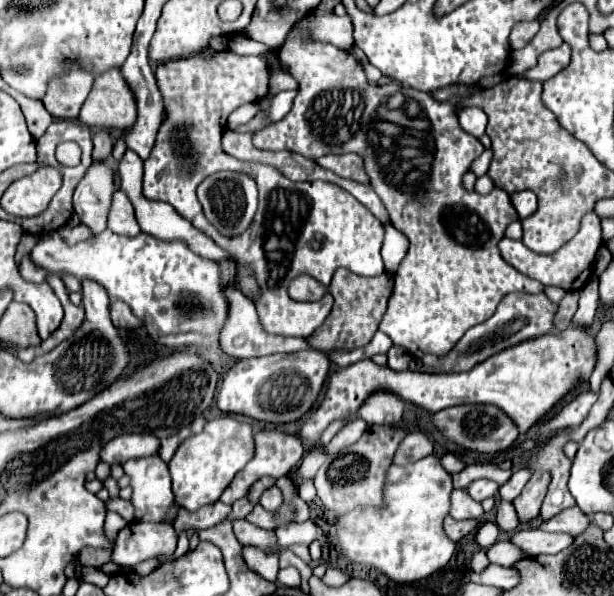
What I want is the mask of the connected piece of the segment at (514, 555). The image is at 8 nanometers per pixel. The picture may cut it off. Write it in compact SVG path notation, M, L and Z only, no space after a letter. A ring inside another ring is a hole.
M497 541L487 549L487 557L491 563L499 563L503 567L511 567L511 563L517 563L519 559L525 559L527 555L511 541Z

